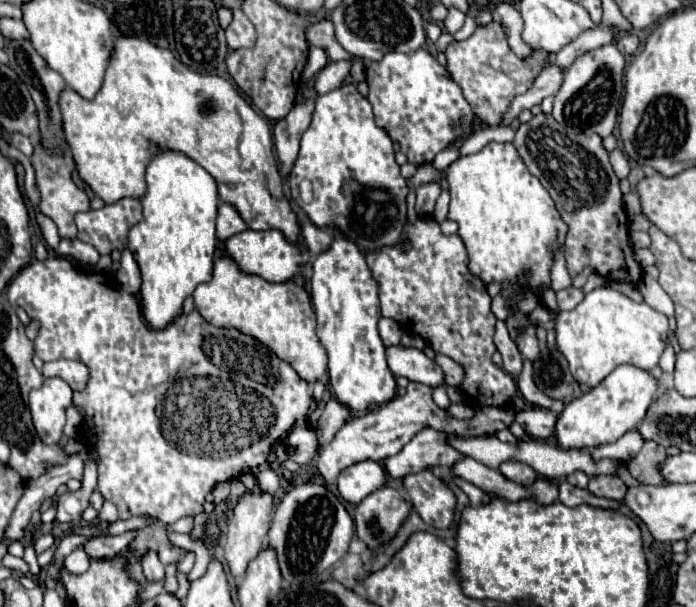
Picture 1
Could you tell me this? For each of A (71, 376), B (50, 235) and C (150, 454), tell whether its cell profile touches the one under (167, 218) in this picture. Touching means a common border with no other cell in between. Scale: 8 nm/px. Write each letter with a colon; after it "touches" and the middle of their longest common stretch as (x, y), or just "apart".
A: apart
B: apart
C: touches (147, 323)

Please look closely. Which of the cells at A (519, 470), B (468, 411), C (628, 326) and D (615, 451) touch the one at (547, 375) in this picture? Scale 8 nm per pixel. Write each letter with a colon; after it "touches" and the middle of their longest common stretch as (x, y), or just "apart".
A: apart
B: apart
C: touches (568, 366)
D: apart

